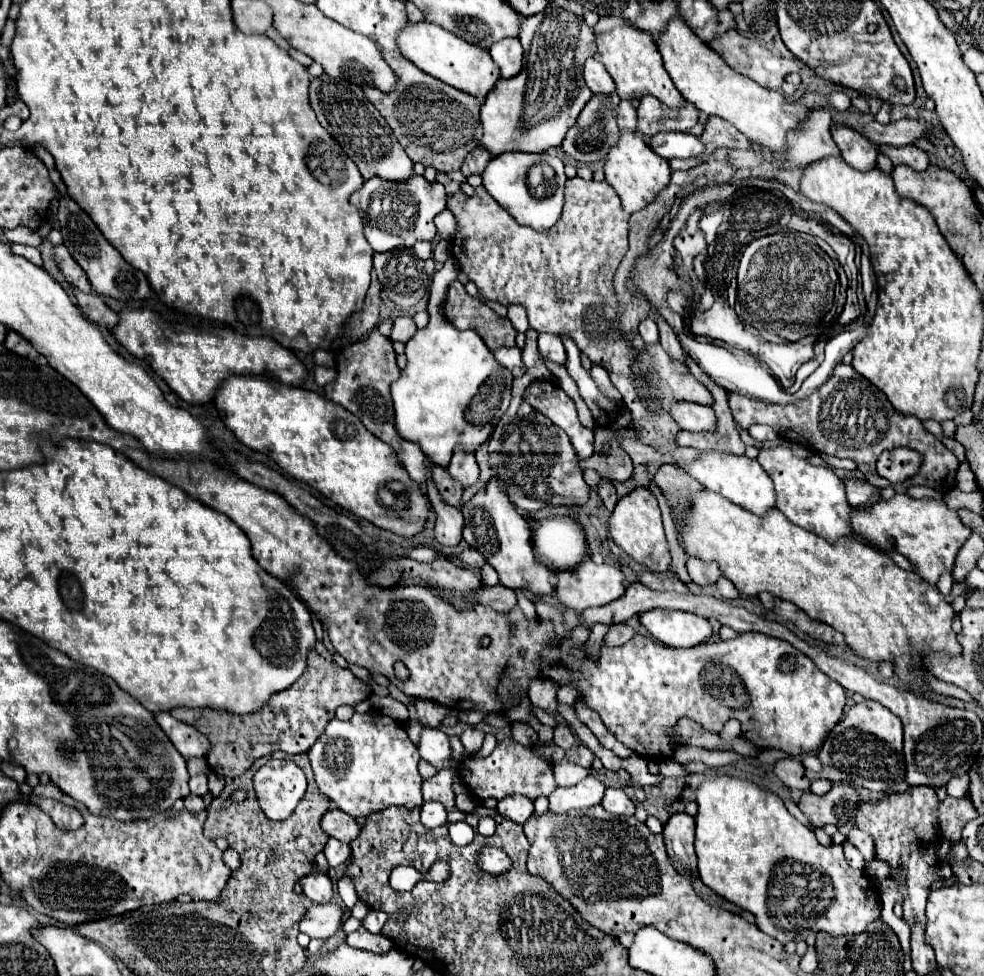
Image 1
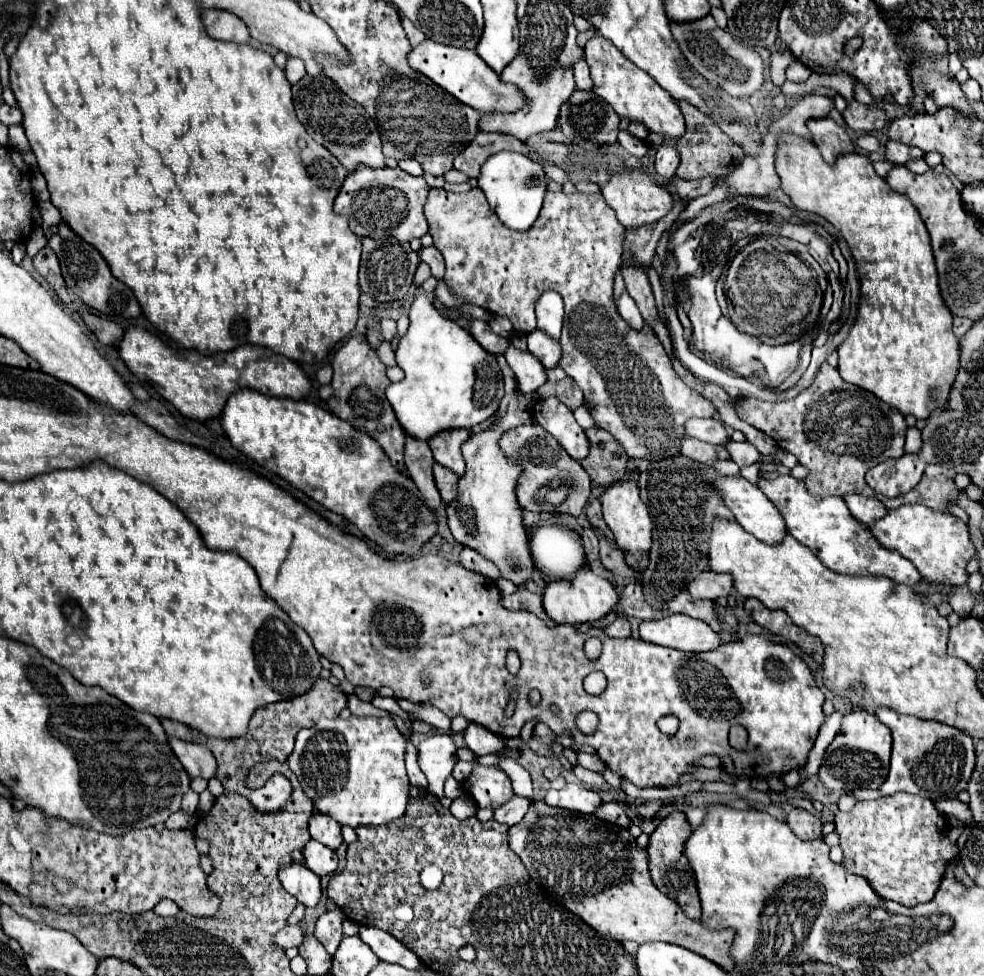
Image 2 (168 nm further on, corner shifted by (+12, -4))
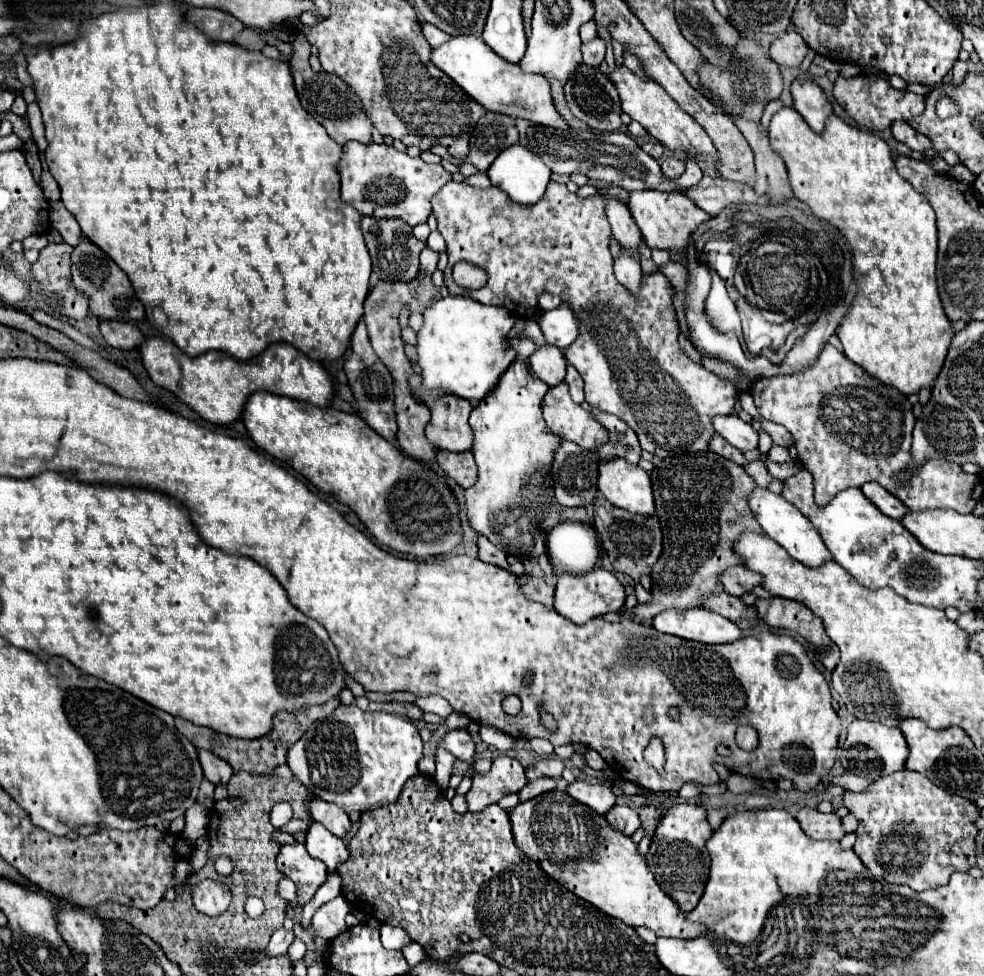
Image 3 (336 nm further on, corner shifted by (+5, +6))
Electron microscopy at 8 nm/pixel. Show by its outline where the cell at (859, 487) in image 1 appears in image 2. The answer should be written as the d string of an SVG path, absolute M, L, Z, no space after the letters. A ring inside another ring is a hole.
M849 493L843 497L851 515L861 521L861 523L869 523L873 519L879 519L883 517L883 513L887 513L887 509L883 507L881 501L877 501L875 497L865 497L865 495L859 495L859 493Z

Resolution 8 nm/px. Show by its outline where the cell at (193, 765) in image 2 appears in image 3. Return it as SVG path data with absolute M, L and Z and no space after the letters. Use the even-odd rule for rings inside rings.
M198 751L198 757L200 757L202 769L204 769L204 777L206 777L210 783L214 783L214 785L218 785L218 783L228 783L230 777L234 775L234 769L232 769L226 761L210 755L210 751Z

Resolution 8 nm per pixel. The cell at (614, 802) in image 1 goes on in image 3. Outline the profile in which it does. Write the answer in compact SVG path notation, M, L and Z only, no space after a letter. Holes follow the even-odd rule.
M616 805L608 811L606 821L610 827L614 827L616 831L620 831L622 835L634 835L634 831L640 827L640 819L638 813L626 805Z

